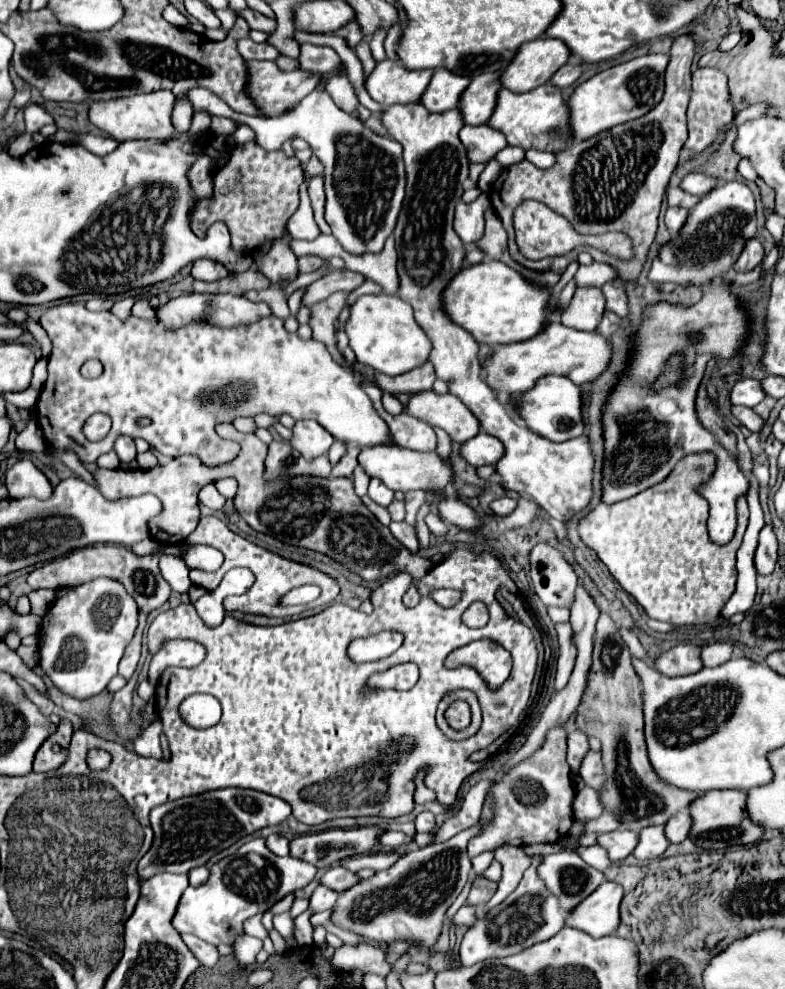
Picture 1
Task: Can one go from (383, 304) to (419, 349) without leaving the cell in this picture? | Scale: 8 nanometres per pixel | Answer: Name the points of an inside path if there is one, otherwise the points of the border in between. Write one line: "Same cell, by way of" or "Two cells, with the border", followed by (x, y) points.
Same cell, by way of (416, 349)

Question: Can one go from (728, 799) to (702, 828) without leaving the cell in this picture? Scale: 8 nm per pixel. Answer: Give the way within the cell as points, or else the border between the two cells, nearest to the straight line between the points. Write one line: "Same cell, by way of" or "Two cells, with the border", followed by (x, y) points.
Same cell, by way of (721, 818)

